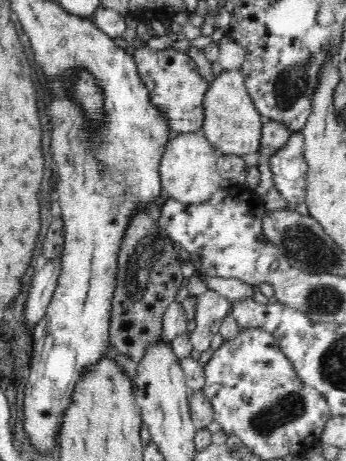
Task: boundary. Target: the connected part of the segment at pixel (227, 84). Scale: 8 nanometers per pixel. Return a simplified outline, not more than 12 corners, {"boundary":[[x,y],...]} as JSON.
{"boundary":[[239,70],[205,91],[201,133],[218,153],[260,151],[263,121]]}

